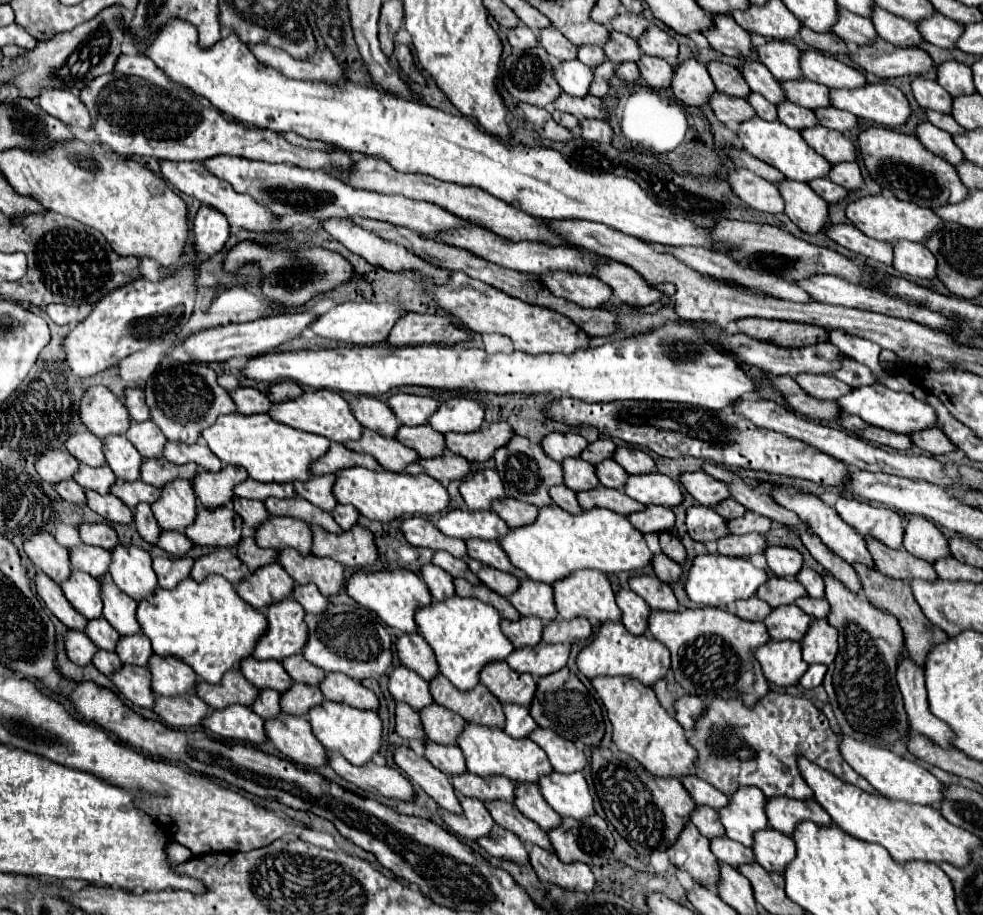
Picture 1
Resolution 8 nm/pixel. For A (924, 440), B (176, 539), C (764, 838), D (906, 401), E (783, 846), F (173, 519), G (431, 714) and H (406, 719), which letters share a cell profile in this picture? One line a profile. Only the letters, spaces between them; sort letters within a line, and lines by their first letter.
A
B
C E
D
F
G
H

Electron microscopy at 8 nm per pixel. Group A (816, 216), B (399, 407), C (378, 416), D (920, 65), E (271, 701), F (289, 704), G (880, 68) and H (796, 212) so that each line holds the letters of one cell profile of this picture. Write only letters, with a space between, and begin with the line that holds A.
A H
B
C
D G
E
F

